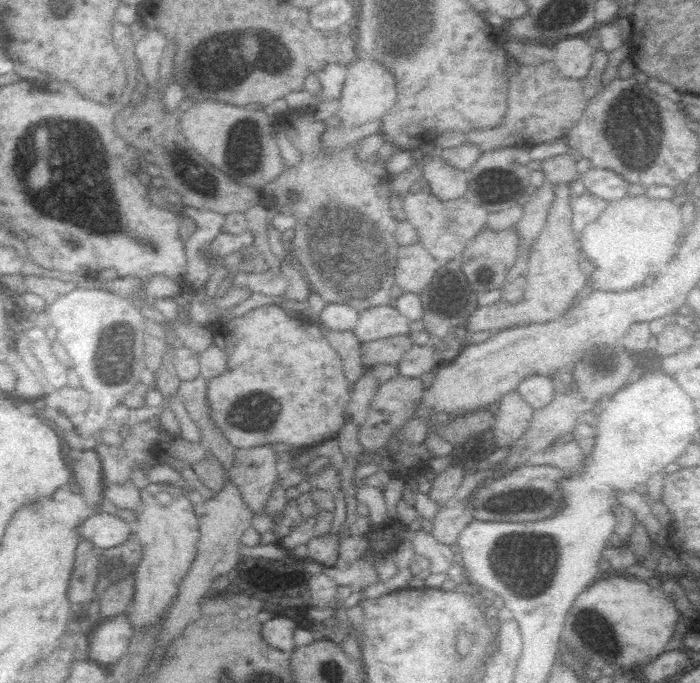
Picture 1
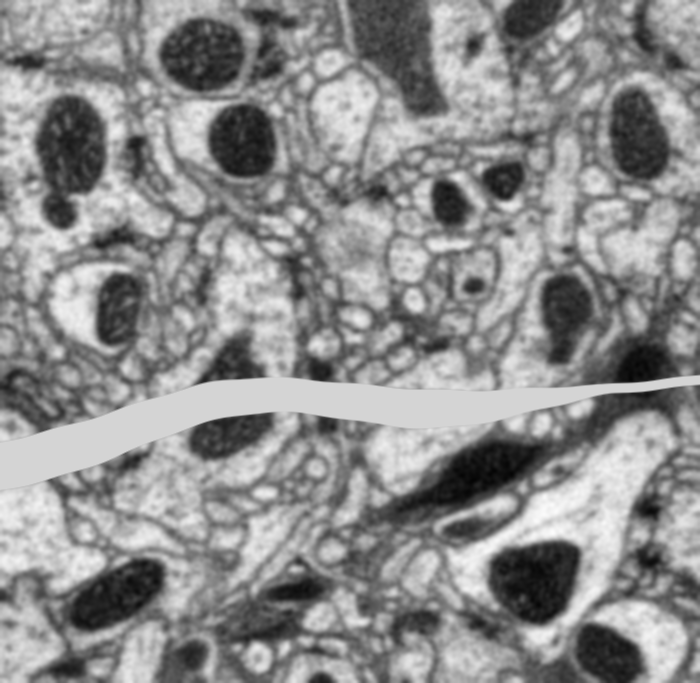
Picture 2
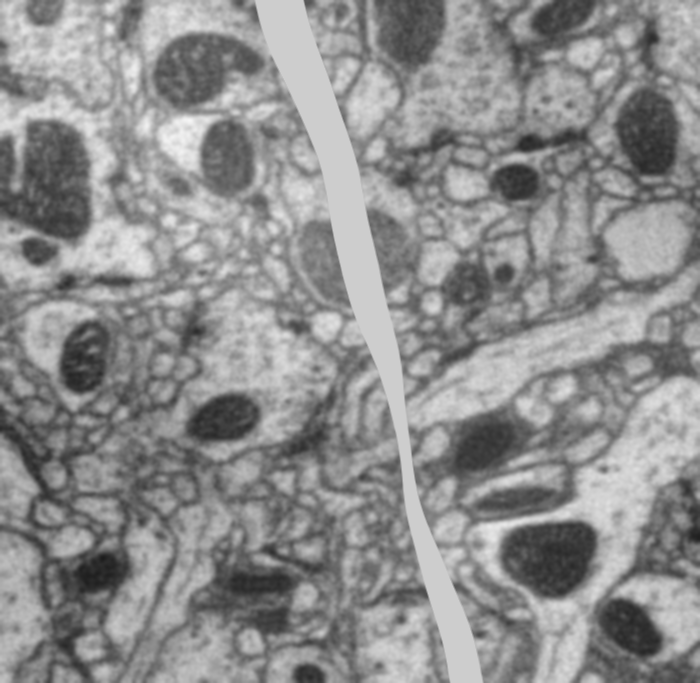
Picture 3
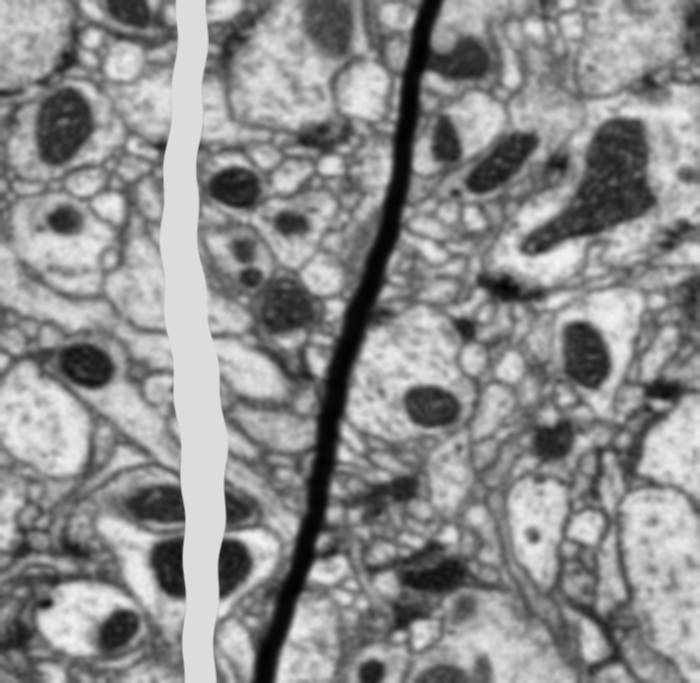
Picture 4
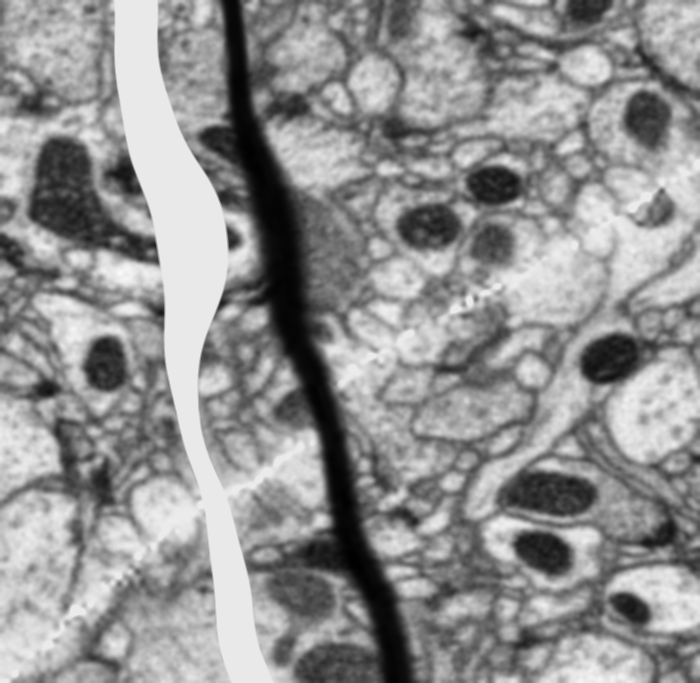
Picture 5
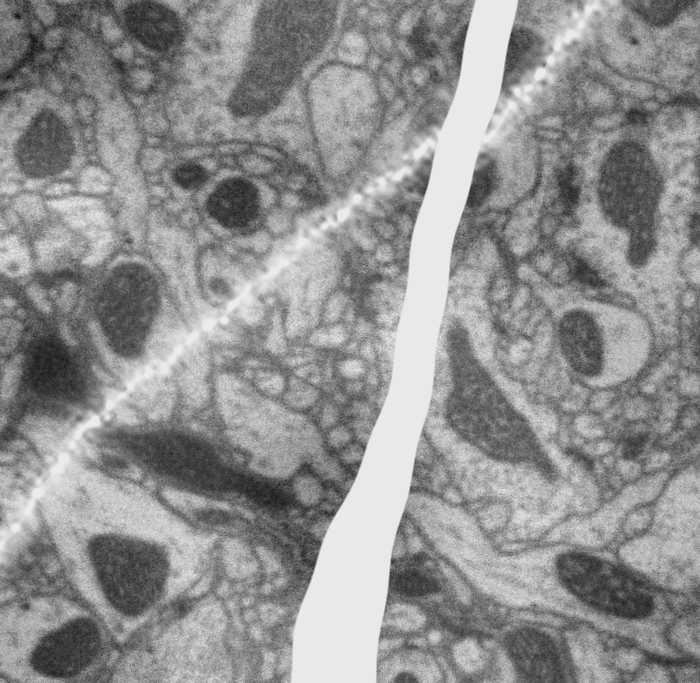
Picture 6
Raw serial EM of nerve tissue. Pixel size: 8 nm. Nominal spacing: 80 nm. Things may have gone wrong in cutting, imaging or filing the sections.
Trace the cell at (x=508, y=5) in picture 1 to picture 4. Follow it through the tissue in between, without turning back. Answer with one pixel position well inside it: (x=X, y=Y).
(x=223, y=11)

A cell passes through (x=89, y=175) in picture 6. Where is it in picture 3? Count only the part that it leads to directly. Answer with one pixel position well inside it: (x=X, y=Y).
(x=611, y=181)

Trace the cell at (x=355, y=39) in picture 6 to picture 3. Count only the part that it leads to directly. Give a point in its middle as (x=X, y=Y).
(x=346, y=67)

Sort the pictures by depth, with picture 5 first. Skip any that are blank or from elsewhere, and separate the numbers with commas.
5, 4, 1, 3, 2, 6

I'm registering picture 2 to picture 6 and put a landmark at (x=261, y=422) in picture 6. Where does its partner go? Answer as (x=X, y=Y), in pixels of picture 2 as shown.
(x=406, y=441)

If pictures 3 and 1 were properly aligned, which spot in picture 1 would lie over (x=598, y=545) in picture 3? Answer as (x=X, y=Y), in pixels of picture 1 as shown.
(x=569, y=554)

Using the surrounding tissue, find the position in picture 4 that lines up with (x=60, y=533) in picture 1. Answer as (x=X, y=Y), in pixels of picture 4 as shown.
(x=643, y=531)

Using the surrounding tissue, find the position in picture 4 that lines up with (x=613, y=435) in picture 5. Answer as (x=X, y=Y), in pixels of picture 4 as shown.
(x=83, y=441)

